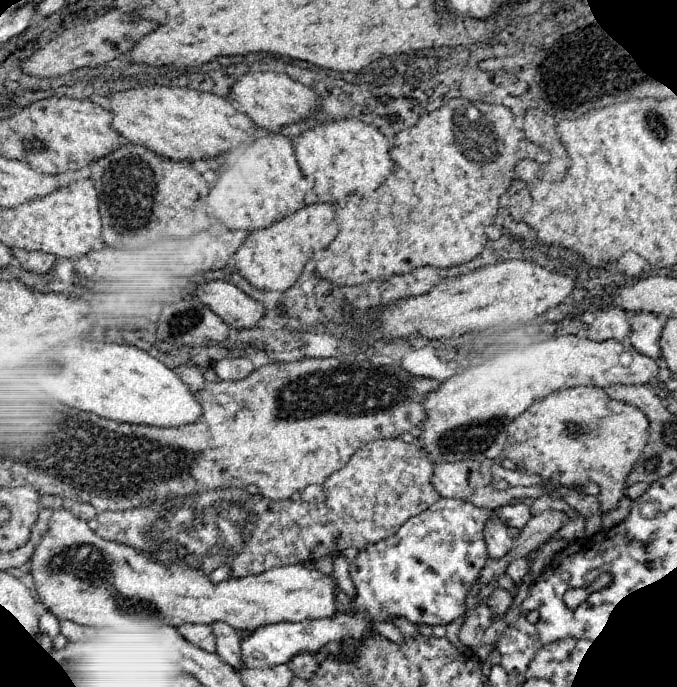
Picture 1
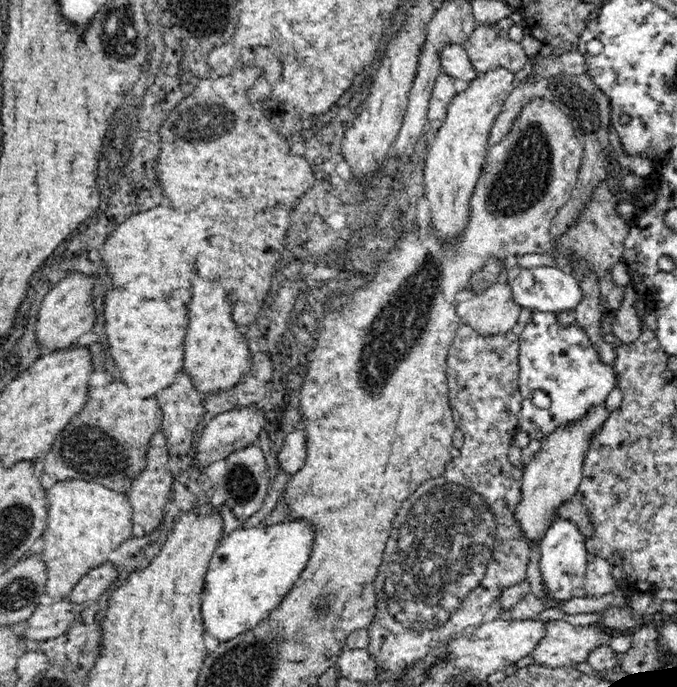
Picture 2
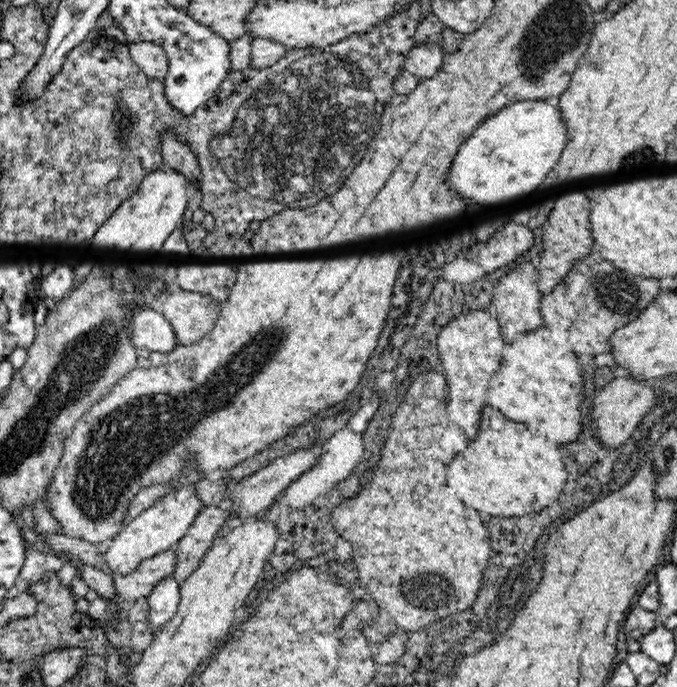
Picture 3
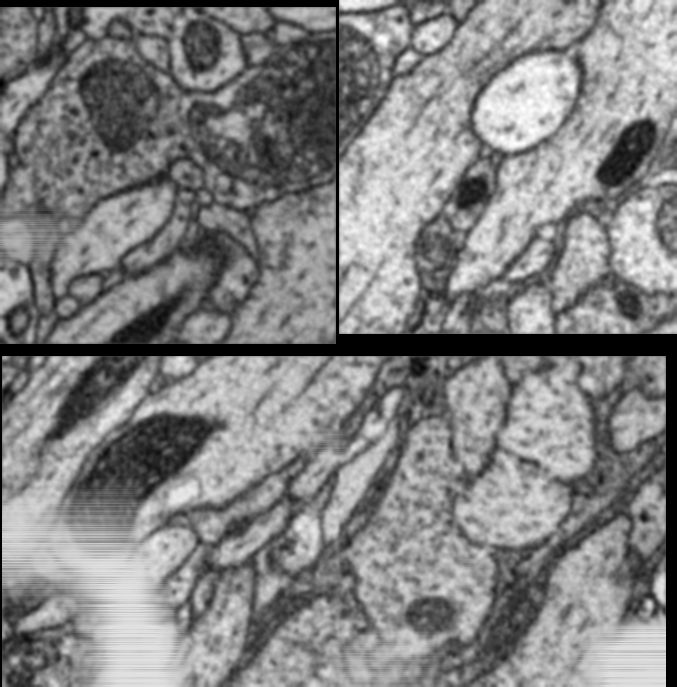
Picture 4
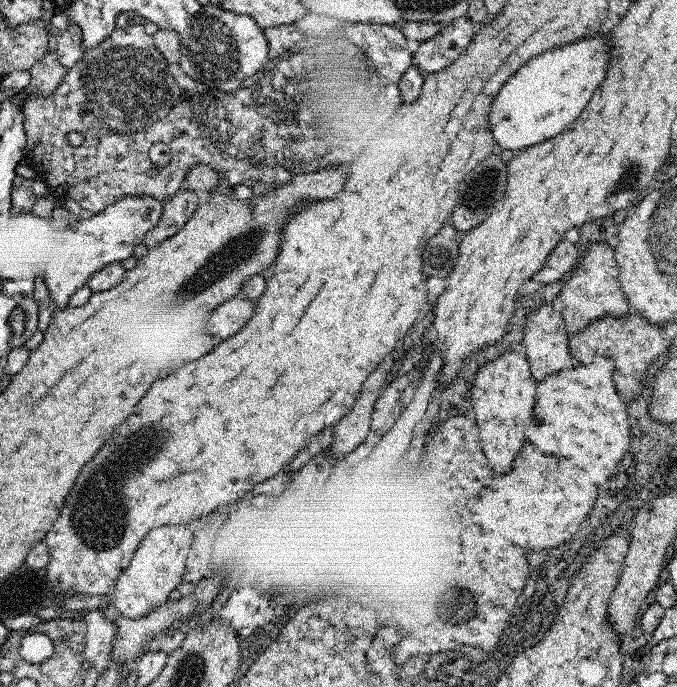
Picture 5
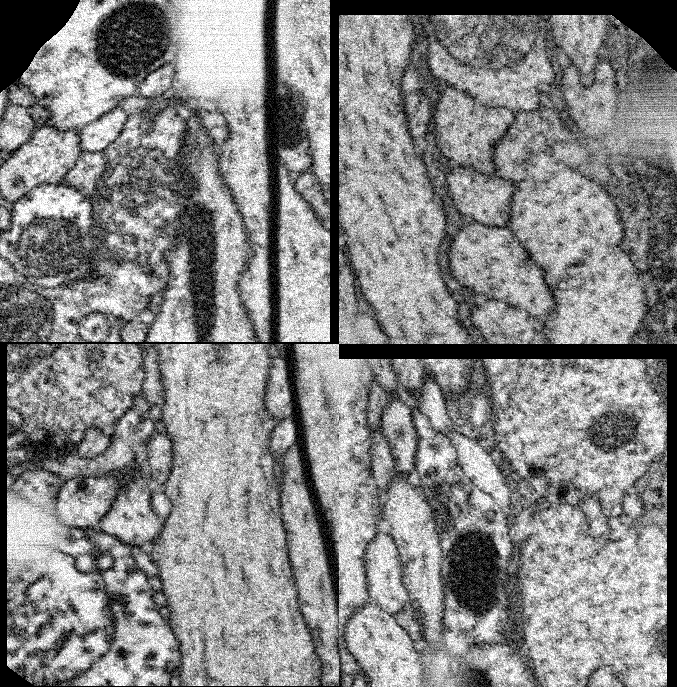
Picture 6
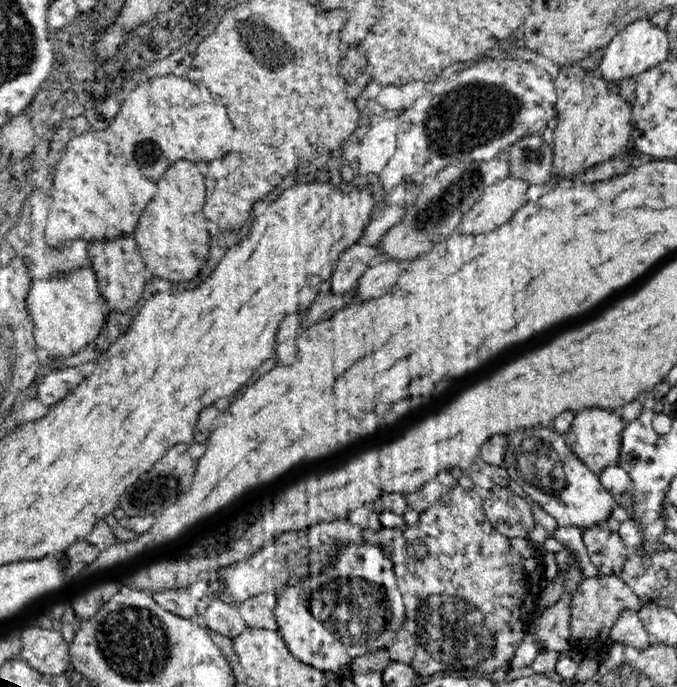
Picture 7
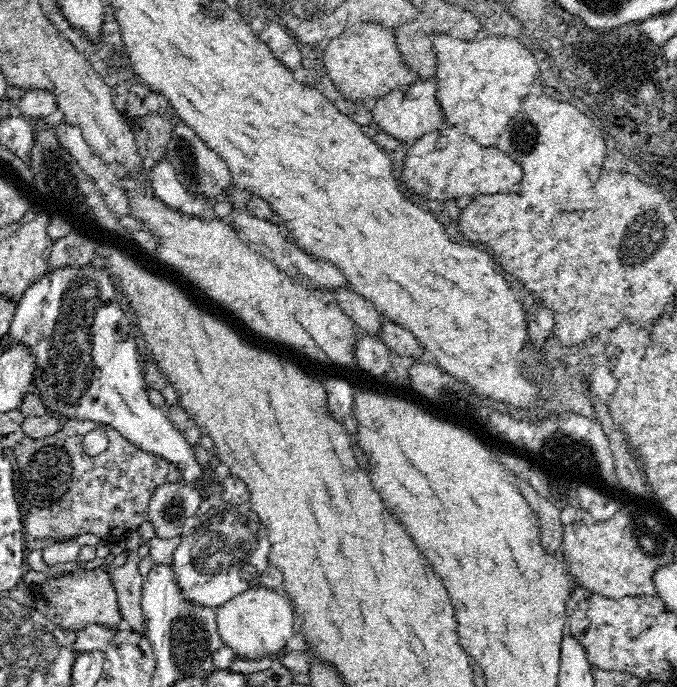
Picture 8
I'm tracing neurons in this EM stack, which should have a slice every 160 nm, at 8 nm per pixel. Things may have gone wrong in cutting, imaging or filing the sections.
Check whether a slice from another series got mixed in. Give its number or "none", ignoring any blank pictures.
none

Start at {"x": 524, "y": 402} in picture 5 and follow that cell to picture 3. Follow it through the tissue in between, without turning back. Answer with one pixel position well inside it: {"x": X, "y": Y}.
{"x": 471, "y": 349}

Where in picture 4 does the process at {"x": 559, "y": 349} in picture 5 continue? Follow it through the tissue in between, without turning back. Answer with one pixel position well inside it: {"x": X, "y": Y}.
{"x": 530, "y": 315}

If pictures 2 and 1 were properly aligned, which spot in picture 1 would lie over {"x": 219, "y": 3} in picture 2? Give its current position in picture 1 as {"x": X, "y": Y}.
{"x": 583, "y": 78}

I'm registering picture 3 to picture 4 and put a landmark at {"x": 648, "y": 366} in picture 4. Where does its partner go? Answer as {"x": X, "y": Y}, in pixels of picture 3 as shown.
{"x": 658, "y": 340}

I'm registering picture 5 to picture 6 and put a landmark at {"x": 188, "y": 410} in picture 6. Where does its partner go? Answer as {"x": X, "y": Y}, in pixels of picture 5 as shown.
{"x": 177, "y": 259}

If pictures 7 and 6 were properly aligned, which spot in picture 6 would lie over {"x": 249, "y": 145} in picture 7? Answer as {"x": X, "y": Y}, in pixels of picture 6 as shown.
{"x": 549, "y": 364}

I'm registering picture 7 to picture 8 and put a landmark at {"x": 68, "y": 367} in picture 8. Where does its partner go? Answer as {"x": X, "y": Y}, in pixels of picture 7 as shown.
{"x": 344, "y": 602}

